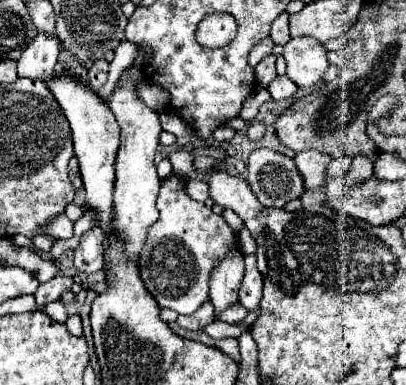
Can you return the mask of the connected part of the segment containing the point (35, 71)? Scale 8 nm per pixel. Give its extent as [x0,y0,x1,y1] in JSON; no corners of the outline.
[17,35,59,81]

